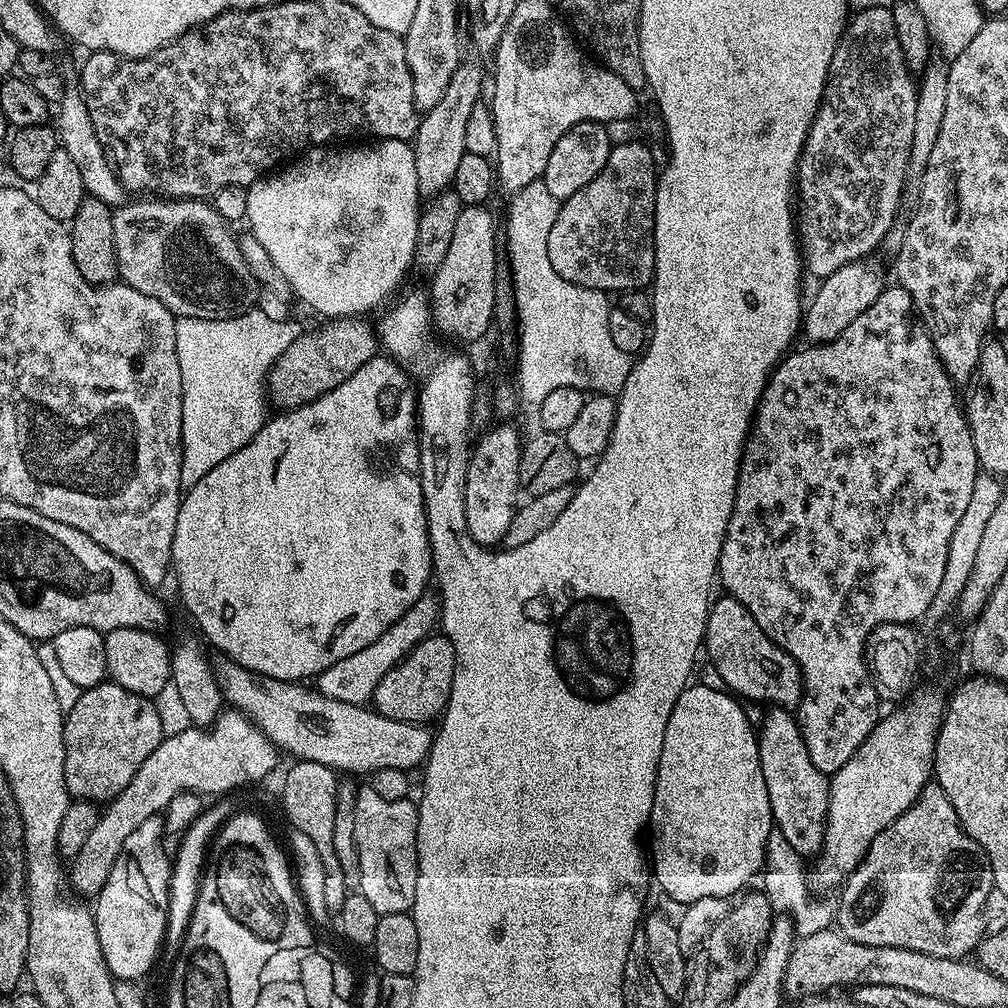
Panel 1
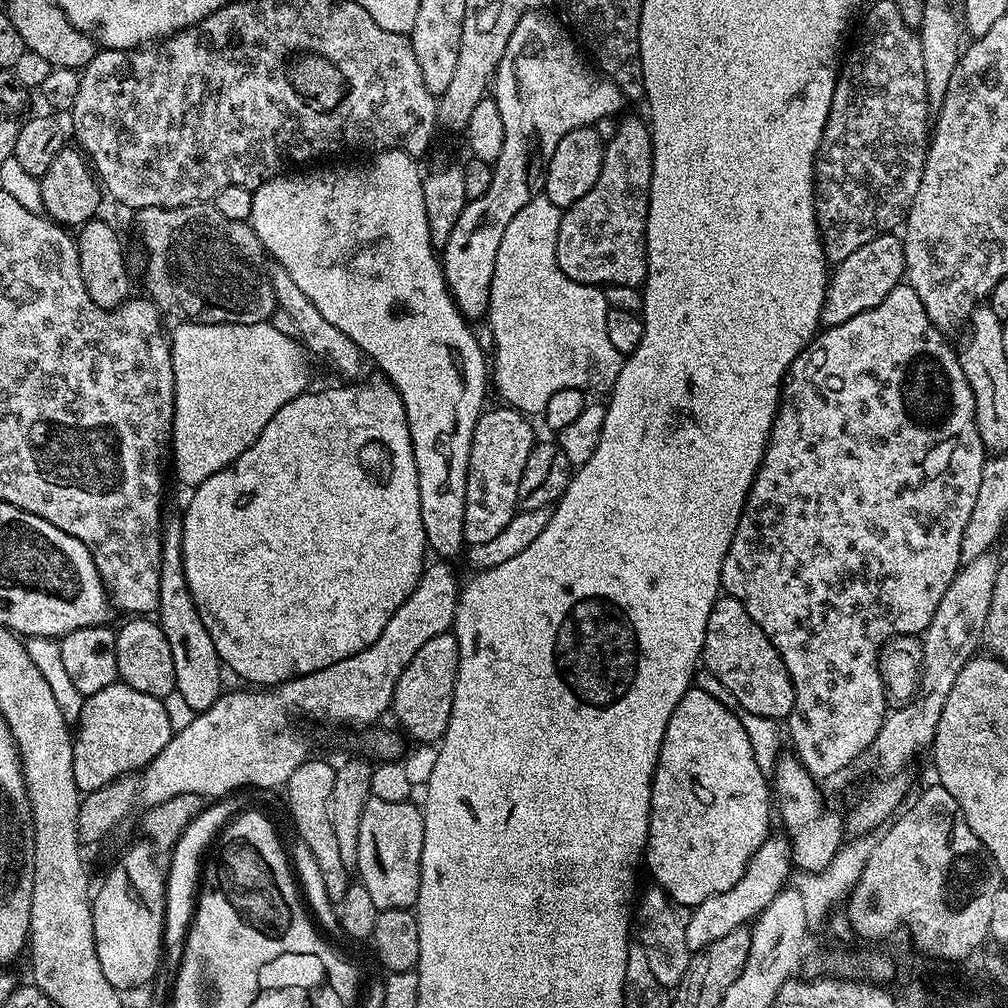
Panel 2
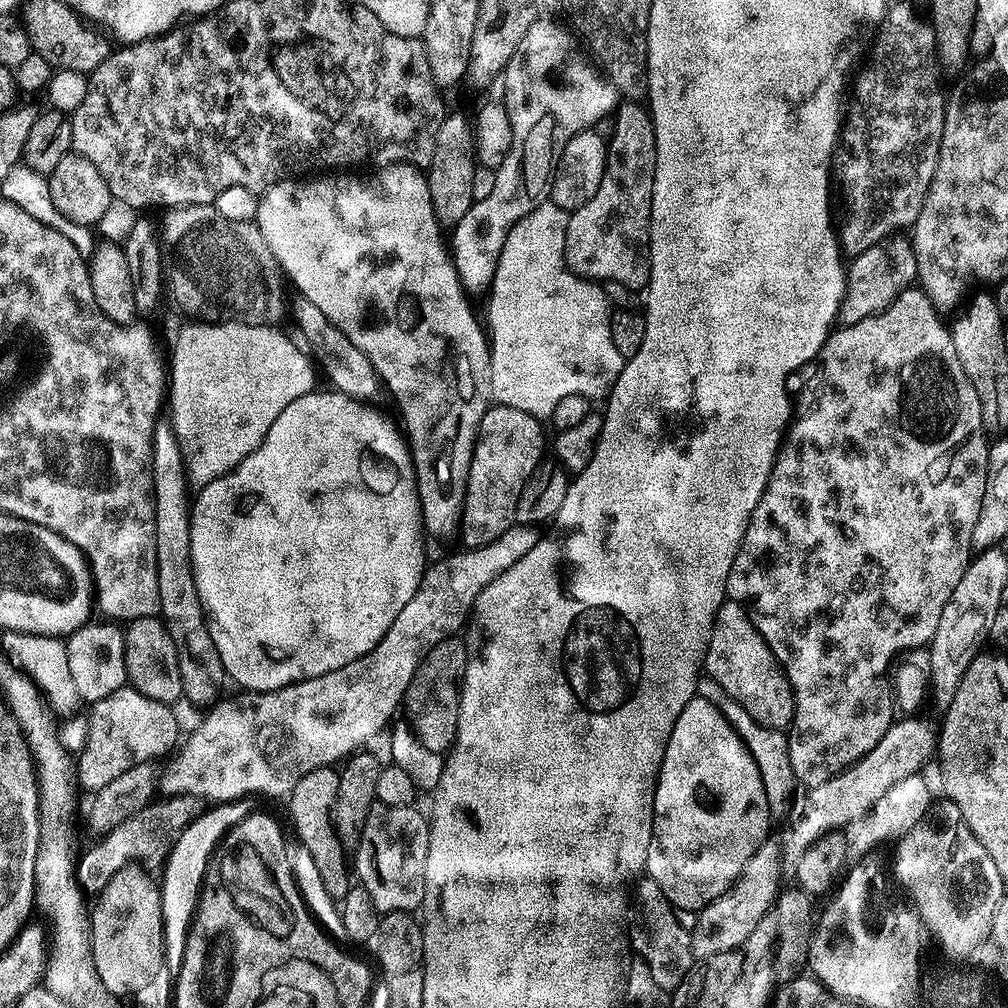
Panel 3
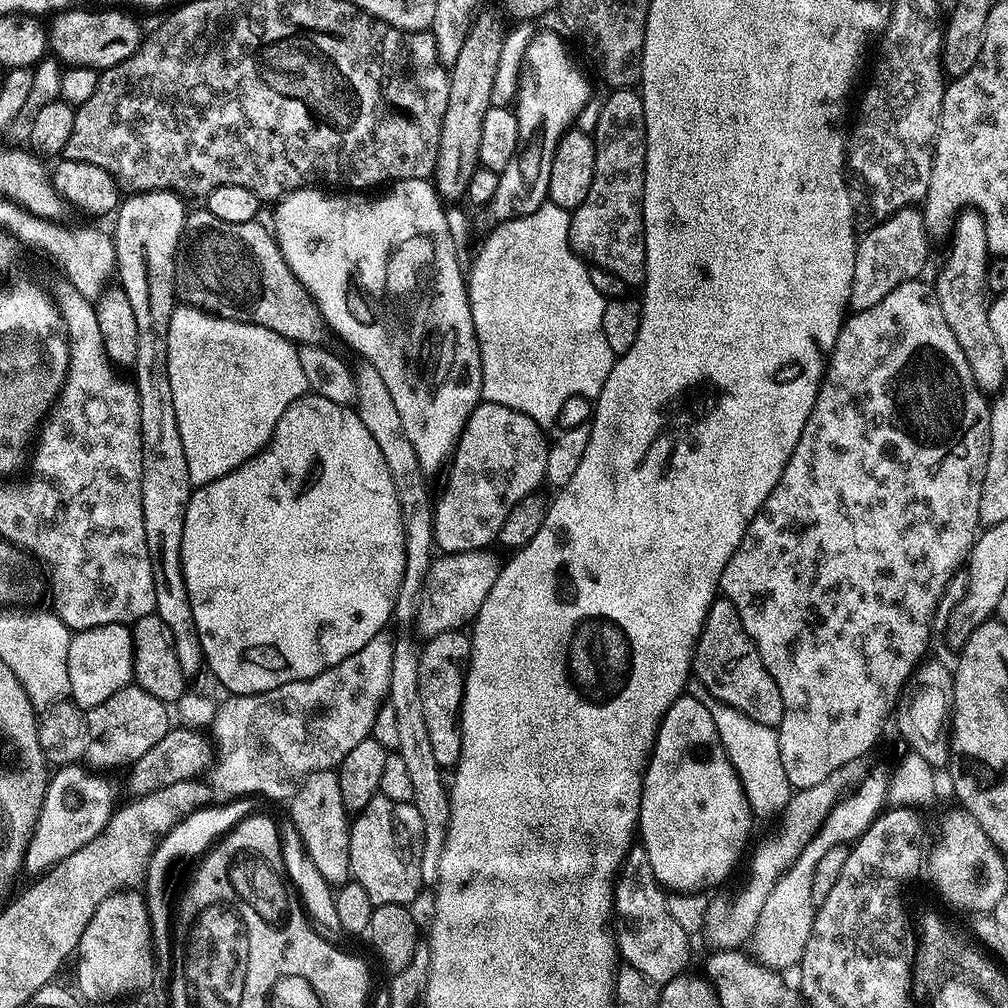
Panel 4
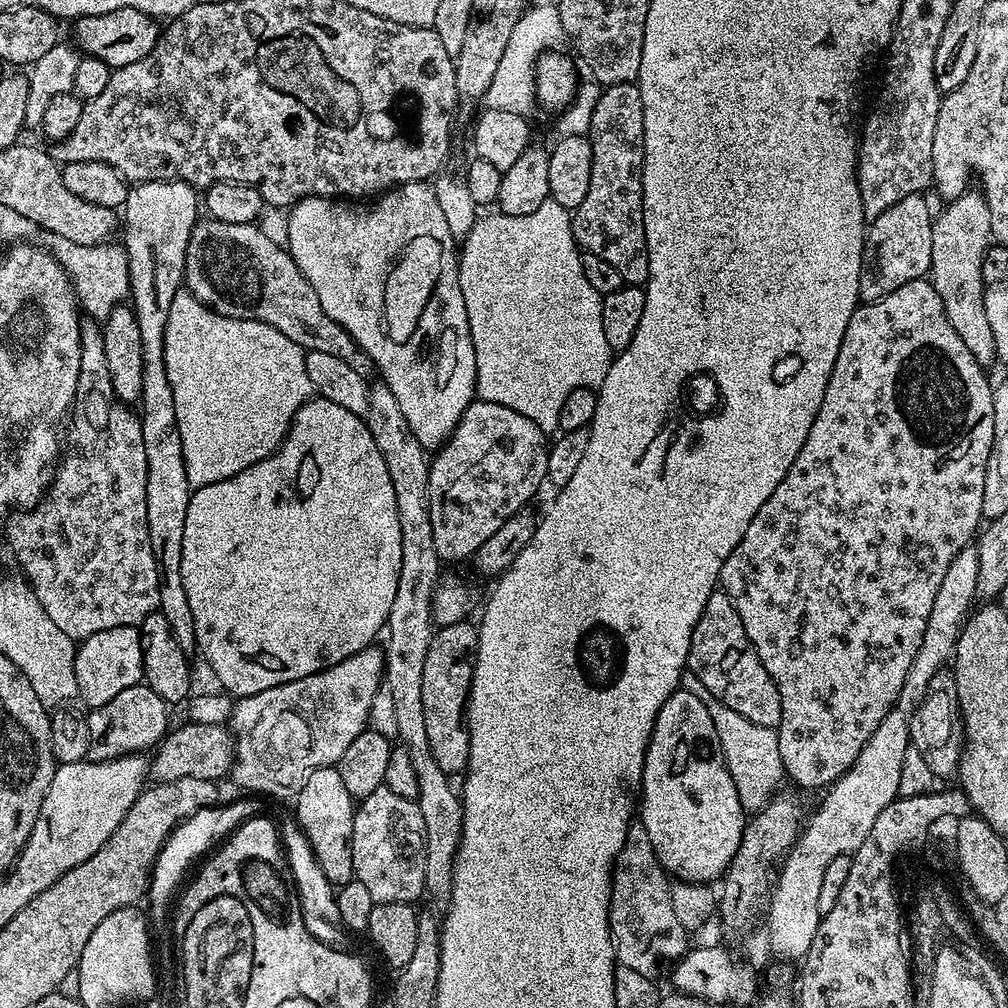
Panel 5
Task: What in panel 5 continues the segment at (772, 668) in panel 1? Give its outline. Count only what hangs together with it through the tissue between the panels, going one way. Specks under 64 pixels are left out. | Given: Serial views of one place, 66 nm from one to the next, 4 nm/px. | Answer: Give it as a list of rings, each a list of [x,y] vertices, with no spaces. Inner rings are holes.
[[[722,590],[710,594],[702,618],[698,618],[690,642],[687,671],[696,675],[718,702],[730,706],[730,710],[738,710],[742,718],[758,726],[779,728],[782,698],[778,698],[778,686],[766,674],[766,666],[762,666],[756,647],[750,642],[746,626],[742,626],[742,618],[734,610],[734,602]]]

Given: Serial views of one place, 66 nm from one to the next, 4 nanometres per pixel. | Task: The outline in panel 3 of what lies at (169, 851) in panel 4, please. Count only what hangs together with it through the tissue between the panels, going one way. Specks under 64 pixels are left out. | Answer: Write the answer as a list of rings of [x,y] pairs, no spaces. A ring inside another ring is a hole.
[[[241,797],[239,800],[222,802],[209,807],[194,822],[177,833],[162,878],[160,877],[160,909],[163,916],[165,968],[173,978],[180,975],[184,961],[185,939],[191,928],[192,917],[195,915],[200,889],[203,887],[204,875],[208,869],[216,845],[223,839],[237,822],[256,811],[255,797]]]

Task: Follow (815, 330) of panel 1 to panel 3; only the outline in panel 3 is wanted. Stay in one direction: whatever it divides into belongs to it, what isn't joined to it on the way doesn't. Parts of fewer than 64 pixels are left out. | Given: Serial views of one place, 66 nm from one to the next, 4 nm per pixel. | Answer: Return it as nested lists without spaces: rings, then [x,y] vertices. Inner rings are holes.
[[[904,234],[884,237],[870,246],[870,250],[862,250],[862,254],[851,257],[846,268],[839,323],[853,324],[862,322],[862,318],[870,318],[874,313],[890,306],[890,302],[894,302],[894,298],[898,298],[904,288],[913,287],[916,279],[916,254],[912,249],[911,239]]]

